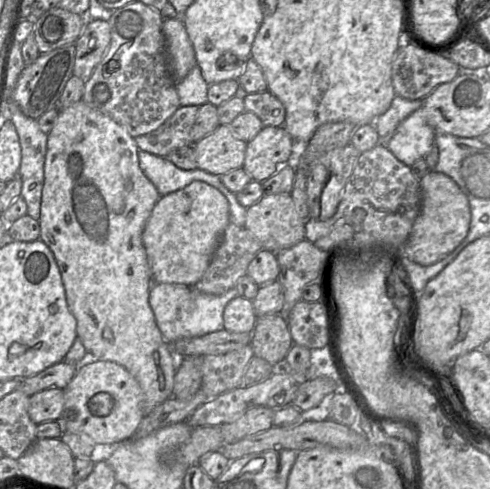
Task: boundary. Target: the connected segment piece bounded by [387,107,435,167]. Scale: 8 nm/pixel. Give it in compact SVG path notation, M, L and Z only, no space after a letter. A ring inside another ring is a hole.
M421 107L399 124L387 148L398 160L411 167L417 159L426 157L434 143L435 130L427 123Z

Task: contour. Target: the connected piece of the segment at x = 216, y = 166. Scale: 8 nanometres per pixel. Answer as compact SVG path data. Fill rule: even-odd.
M220 124L192 145L197 168L208 173L222 176L243 167L247 142L239 139L229 125Z

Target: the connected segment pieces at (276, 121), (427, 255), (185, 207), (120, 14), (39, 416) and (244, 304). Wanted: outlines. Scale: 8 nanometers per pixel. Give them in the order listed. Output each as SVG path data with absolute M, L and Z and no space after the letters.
M269 91L247 94L245 111L257 115L264 126L283 126L286 111L282 102Z
M435 170L428 171L420 179L421 209L415 219L411 234L402 246L413 262L430 266L450 254L467 236L471 210L467 196L458 184L448 175Z
M203 181L160 196L143 230L153 283L194 286L204 275L230 223L227 198Z
M134 1L114 10L108 20L111 29L109 47L102 60L85 82L82 101L93 109L112 118L133 137L150 133L161 126L181 106L177 83L172 76L166 41L163 34L164 17L160 11Z
M49 388L30 397L28 414L36 425L47 421L60 420L64 410L64 404L64 390Z
M238 296L231 300L224 311L224 327L233 333L252 333L258 320L253 301Z

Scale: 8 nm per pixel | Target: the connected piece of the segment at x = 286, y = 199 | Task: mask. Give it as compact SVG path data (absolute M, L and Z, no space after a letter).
M291 193L264 194L247 208L244 227L273 252L290 248L305 239L305 224Z

